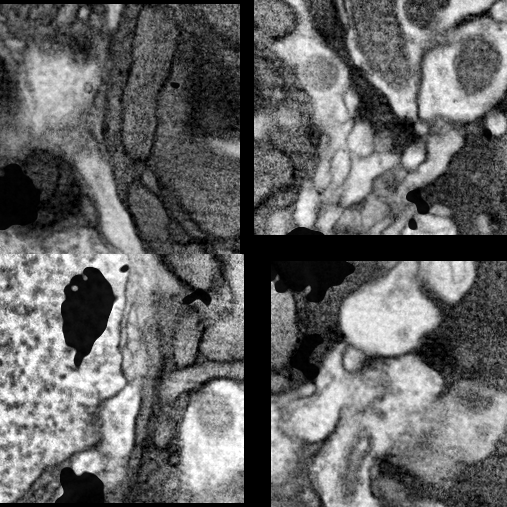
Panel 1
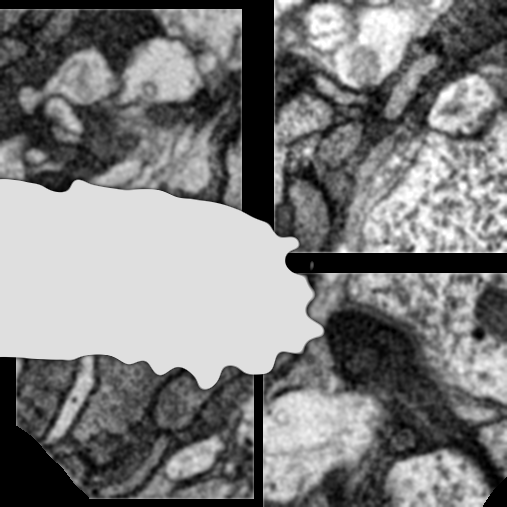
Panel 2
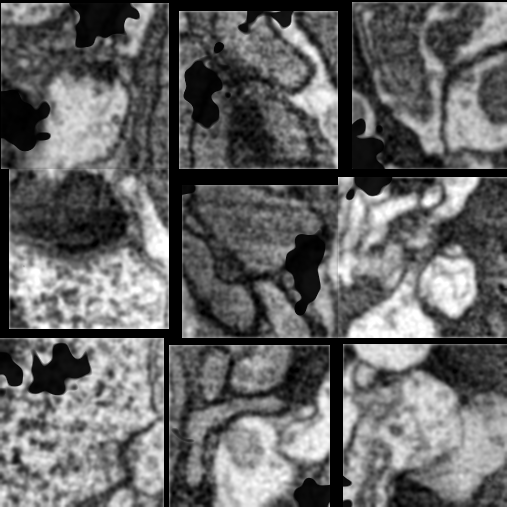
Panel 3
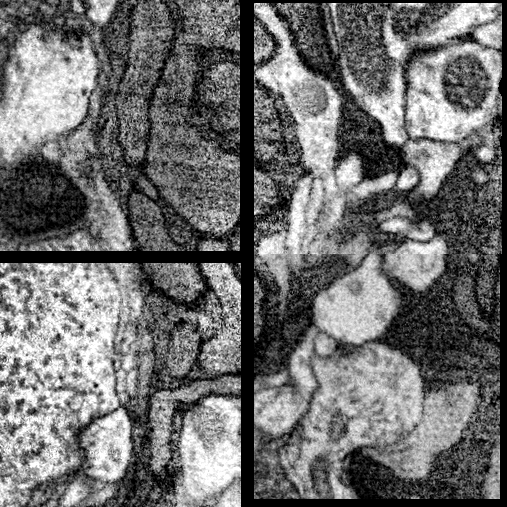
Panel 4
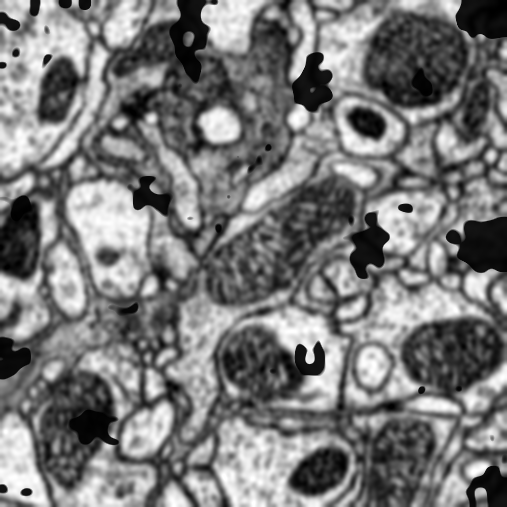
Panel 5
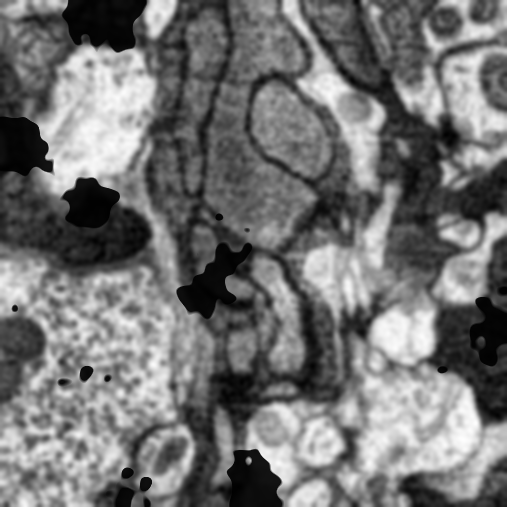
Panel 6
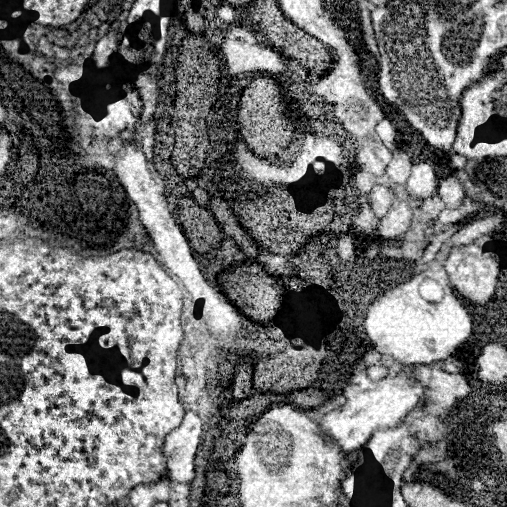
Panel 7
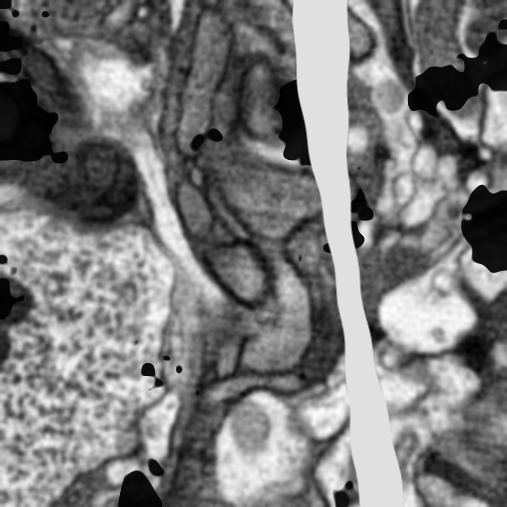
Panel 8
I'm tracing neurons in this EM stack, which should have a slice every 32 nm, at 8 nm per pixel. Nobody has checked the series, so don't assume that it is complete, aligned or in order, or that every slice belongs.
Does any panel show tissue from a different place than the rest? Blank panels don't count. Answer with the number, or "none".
5

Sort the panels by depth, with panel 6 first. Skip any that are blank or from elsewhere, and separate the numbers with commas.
6, 2, 4, 3, 1, 8, 7

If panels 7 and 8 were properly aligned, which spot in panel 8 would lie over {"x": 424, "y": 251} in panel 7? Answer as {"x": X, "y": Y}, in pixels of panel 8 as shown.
{"x": 442, "y": 242}

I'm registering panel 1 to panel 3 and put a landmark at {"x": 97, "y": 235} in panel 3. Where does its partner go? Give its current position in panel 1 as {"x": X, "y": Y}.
{"x": 56, "y": 215}

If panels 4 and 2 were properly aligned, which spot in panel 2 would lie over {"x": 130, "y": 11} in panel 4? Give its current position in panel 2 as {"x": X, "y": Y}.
{"x": 190, "y": 427}

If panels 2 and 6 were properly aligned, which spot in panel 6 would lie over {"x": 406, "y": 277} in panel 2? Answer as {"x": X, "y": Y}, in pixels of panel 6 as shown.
{"x": 112, "y": 310}

